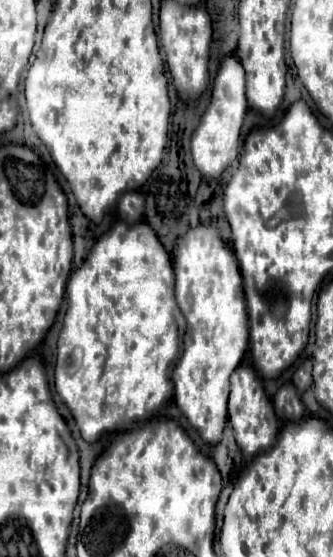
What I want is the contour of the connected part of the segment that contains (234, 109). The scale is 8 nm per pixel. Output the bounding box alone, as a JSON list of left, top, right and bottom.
[191,54,247,178]

